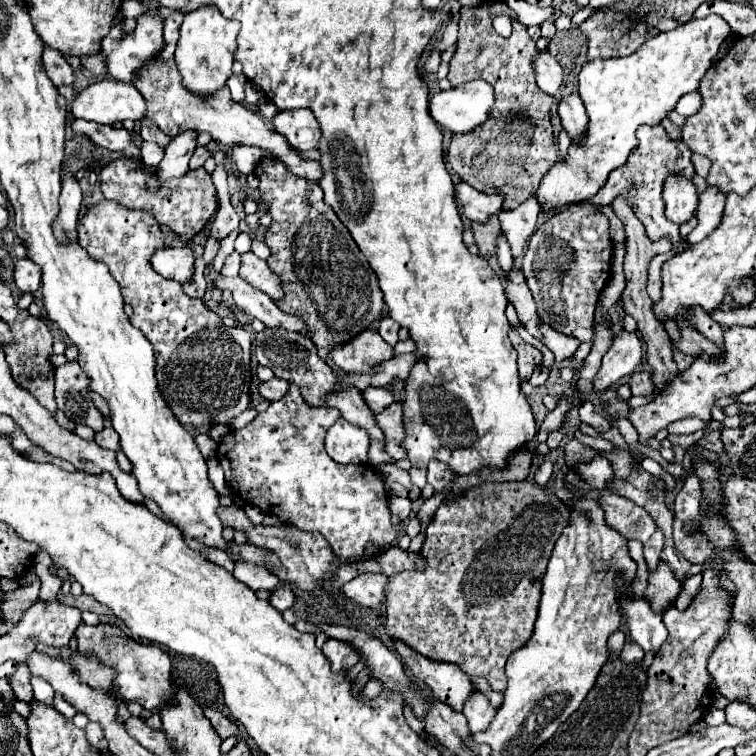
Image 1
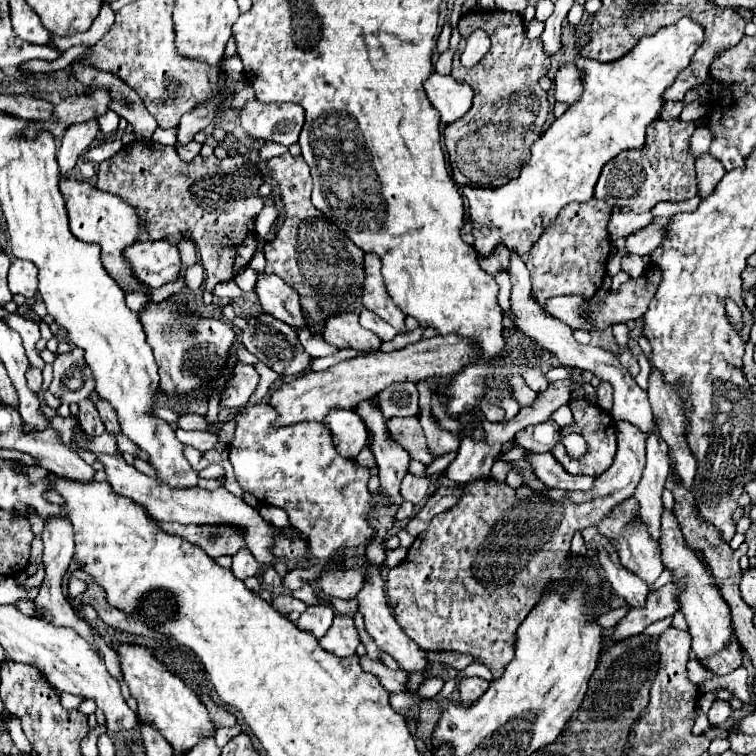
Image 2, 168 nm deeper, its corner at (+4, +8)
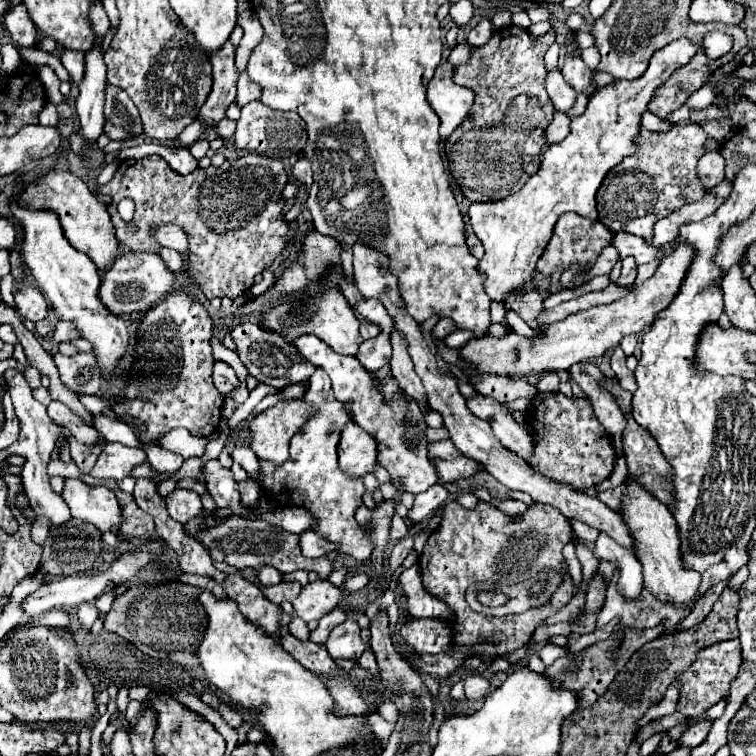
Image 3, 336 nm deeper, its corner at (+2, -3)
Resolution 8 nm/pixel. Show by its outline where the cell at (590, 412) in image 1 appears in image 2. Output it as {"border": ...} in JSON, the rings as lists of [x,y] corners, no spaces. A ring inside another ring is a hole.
{"border":[[[526,370],[526,372],[522,374],[522,378],[526,380],[526,384],[528,384],[534,392],[544,392],[544,390],[550,386],[550,382],[546,380],[546,376],[544,376],[540,370]]]}

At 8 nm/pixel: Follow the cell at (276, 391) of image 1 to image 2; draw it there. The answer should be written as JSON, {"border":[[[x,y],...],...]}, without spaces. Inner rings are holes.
{"border":[[[236,364],[232,380],[226,384],[222,392],[222,404],[228,408],[242,408],[250,400],[252,392],[256,390],[260,374],[250,364]]]}

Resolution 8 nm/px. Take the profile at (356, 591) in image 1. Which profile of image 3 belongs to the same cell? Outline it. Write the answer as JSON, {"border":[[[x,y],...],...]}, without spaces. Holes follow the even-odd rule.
{"border":[[[314,581],[302,587],[300,595],[292,601],[294,611],[300,619],[308,621],[318,621],[326,613],[330,613],[336,605],[344,603],[344,595],[338,587],[334,587],[330,581]]]}

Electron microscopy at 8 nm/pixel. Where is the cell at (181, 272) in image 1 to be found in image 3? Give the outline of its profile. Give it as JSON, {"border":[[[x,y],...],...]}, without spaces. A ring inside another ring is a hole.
{"border":[[[124,251],[106,271],[98,289],[98,299],[112,315],[120,317],[132,311],[146,311],[148,307],[154,307],[174,289],[172,285],[174,285],[174,273],[164,265],[164,261],[158,255]]]}

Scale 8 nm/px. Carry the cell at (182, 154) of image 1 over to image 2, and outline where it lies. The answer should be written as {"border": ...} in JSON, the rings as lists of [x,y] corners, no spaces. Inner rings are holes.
{"border":[[[202,104],[202,108],[194,108],[182,116],[178,124],[178,144],[188,144],[194,140],[196,132],[208,128],[214,122],[214,104]]]}

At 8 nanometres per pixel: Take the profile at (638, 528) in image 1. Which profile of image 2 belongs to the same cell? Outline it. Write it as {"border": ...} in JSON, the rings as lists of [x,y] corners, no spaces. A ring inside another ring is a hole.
{"border":[[[528,452],[526,460],[532,464],[534,474],[548,486],[548,488],[560,488],[560,490],[590,490],[594,484],[592,476],[574,476],[568,474],[562,464],[552,454],[534,454]]]}

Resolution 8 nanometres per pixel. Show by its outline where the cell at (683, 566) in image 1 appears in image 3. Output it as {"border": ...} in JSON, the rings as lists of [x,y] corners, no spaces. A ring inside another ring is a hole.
{"border":[[[538,391],[526,409],[526,421],[534,431],[534,453],[530,465],[556,483],[568,483],[580,491],[610,477],[614,467],[614,447],[606,429],[594,415],[588,397],[566,397],[560,391]]]}

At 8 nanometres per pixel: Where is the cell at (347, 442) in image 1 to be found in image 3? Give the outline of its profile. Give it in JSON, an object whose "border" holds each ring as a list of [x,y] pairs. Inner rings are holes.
{"border":[[[350,421],[348,427],[344,427],[338,445],[338,465],[342,473],[350,479],[374,473],[378,461],[376,457],[378,457],[376,439]]]}

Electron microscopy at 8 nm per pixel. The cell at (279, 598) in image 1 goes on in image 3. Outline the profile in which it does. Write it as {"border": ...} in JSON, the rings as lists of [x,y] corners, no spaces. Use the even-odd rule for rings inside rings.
{"border":[[[260,565],[256,571],[258,572],[258,581],[260,581],[262,585],[266,585],[266,587],[268,587],[268,585],[276,585],[276,583],[282,581],[280,571],[270,565]]]}

